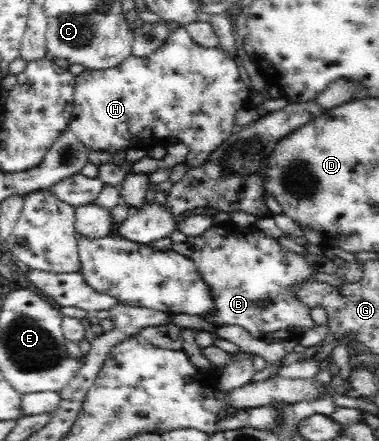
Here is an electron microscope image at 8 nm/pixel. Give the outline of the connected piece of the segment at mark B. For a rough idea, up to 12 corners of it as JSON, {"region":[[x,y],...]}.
{"region":[[214,224],[191,260],[212,328],[298,341],[302,255],[254,225]]}

